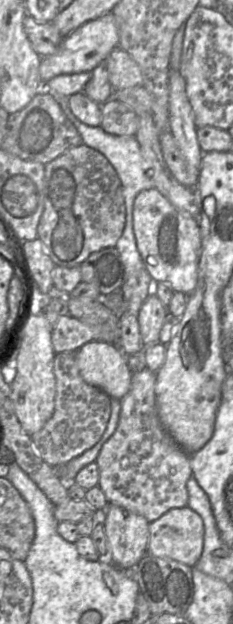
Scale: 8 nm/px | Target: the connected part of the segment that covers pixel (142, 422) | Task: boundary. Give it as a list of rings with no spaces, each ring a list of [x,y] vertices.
[[[145,368],[132,373],[130,390],[121,399],[117,428],[96,459],[98,486],[108,504],[139,514],[149,523],[170,509],[187,506],[186,483],[193,476],[189,454],[174,442],[159,420],[155,385],[156,372]]]

